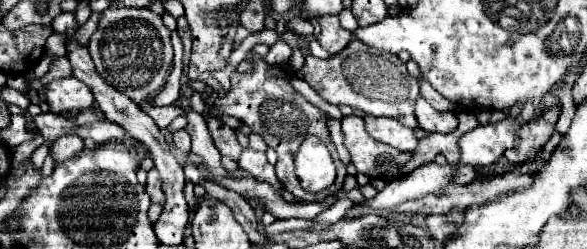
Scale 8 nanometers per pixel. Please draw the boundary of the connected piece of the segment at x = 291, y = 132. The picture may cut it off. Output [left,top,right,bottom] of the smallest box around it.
[210,50,346,200]

